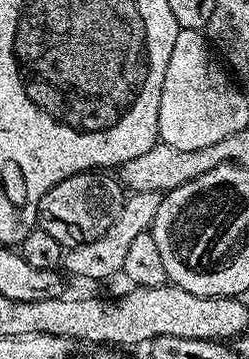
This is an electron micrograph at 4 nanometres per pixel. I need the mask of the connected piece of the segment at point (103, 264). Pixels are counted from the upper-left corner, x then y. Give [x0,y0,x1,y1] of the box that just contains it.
[64,191,162,281]

